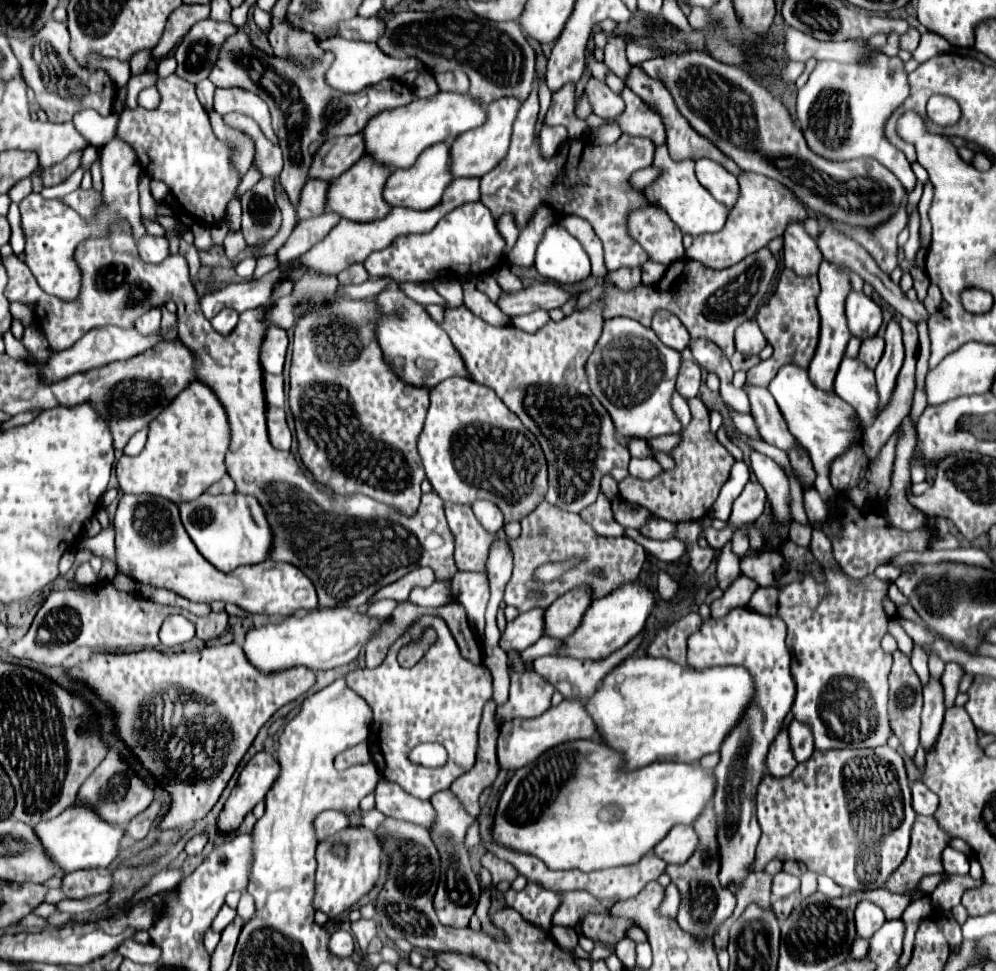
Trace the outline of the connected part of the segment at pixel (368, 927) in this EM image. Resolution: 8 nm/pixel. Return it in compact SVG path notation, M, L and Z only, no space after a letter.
M358 920L358 922L352 922L352 932L356 936L356 942L360 944L360 950L362 954L366 954L366 948L368 948L368 942L376 936L378 932L378 924L374 920Z

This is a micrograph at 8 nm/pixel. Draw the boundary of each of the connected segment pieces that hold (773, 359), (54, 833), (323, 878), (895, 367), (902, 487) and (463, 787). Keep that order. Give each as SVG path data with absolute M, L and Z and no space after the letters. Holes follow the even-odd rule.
M782 270L778 286L774 296L768 300L766 306L762 306L756 314L756 322L760 324L762 332L766 334L768 342L774 348L774 354L756 364L748 370L748 382L754 386L768 386L772 376L776 376L776 370L780 370L784 364L798 364L802 368L808 368L808 362L814 356L816 350L816 336L818 336L818 308L816 308L816 296L818 296L818 276L798 276L792 270Z
M86 802L70 806L64 810L64 814L58 814L48 822L40 822L36 826L36 834L48 850L48 856L66 872L84 868L108 868L118 858L120 842L124 838L124 830L120 826L114 826L100 818L100 814L96 814L92 806L86 806Z
M352 826L342 830L340 834L334 834L332 838L324 838L318 842L316 850L316 888L314 888L314 910L322 910L326 916L334 918L342 912L350 910L362 896L366 896L380 878L380 866L382 866L382 842L376 838L376 834L370 834L370 830L362 826ZM336 840L344 840L350 848L350 854L346 860L340 860L330 854L330 844Z
M890 320L886 334L886 348L882 354L882 360L876 366L876 388L878 388L878 412L882 412L884 406L888 406L892 392L896 388L896 380L904 362L904 346L902 346L902 330L896 320Z
M908 416L902 422L902 428L904 428L904 436L898 440L898 448L896 448L892 486L886 496L886 514L894 526L902 530L916 530L926 524L926 516L920 510L916 510L906 498L906 484L910 480L908 460L916 446L916 432Z
M494 700L486 702L484 712L482 712L482 722L480 722L480 740L478 740L478 760L474 764L474 768L460 776L450 790L456 794L456 798L462 802L464 810L468 814L478 814L478 796L482 794L482 790L486 786L490 786L498 772L500 772L500 764L496 758L496 740L498 740L498 724L494 720L496 714L496 704Z

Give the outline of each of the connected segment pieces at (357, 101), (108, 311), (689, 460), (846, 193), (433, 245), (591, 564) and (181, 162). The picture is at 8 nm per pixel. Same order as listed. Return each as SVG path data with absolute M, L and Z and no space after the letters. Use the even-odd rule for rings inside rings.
M238 32L226 40L226 44L220 50L220 60L214 64L210 72L210 80L218 88L244 88L248 92L258 94L264 98L264 102L270 108L272 114L272 126L278 134L280 148L284 152L284 170L282 170L282 188L286 190L292 204L298 204L300 190L304 188L304 182L308 182L312 156L308 152L308 146L312 142L324 142L334 136L348 136L358 134L364 130L366 122L374 118L376 114L384 110L394 110L398 106L410 104L414 100L414 92L398 78L390 78L384 82L378 82L376 86L366 86L364 90L356 94L338 92L332 86L326 84L326 70L334 62L334 54L326 52L322 62L318 66L302 70L302 66L294 58L278 60L274 56L266 56L260 50L256 50L248 36L244 32ZM252 52L254 52L254 66L252 66ZM300 104L304 108L304 120L302 130L298 130L298 124L292 124L292 106Z
M116 226L112 230L112 236L106 240L86 240L86 246L78 246L76 250L76 262L82 270L82 292L74 302L64 302L56 296L46 294L40 290L34 274L26 268L26 262L20 260L16 254L2 258L4 268L8 272L8 286L6 286L6 298L18 300L22 304L32 302L36 306L36 322L44 330L52 350L60 352L68 346L72 346L76 340L80 340L88 330L96 326L120 326L120 328L132 328L136 322L136 316L150 310L150 304L160 304L166 300L174 300L178 304L178 316L180 316L180 332L178 336L182 342L196 352L200 360L198 378L206 382L216 396L220 398L222 406L228 412L228 420L232 426L232 442L230 450L226 454L226 468L232 480L236 482L236 490L240 494L250 494L260 500L260 504L266 510L268 522L274 530L274 548L270 558L290 562L296 568L300 568L316 586L318 590L318 602L322 608L334 608L334 606L346 606L346 608L360 608L366 604L378 590L380 590L380 576L382 576L382 588L400 580L404 574L418 566L430 566L434 568L434 574L438 580L450 580L456 574L454 566L454 536L444 516L442 498L434 492L424 494L420 508L412 518L406 518L398 510L392 510L390 506L384 506L368 496L336 496L328 494L318 482L314 482L310 476L306 476L292 452L276 450L270 444L268 430L266 430L266 400L262 390L262 368L258 358L258 348L262 340L262 332L266 330L266 324L262 322L260 310L248 310L240 314L240 320L232 334L218 334L212 330L210 322L204 320L204 316L198 310L198 296L192 288L190 276L188 276L188 262L182 254L168 256L162 264L146 264L140 260L134 240L130 238L128 226Z
M696 396L688 400L692 420L690 424L680 432L680 442L676 448L672 448L670 456L674 460L672 470L660 472L652 480L640 480L634 476L626 476L618 482L620 496L626 502L644 506L652 514L668 520L668 522L682 522L682 520L700 520L710 514L712 504L716 502L720 488L730 476L730 466L734 464L734 458L728 454L728 450L716 440L716 436L710 432L710 412L704 406L704 402Z
M690 52L646 60L642 70L670 90L680 114L694 130L716 144L744 172L778 180L804 198L814 212L818 210L832 220L870 228L884 222L906 196L896 176L872 158L832 162L814 154L782 102L772 98L736 66L722 64L706 52Z
M482 202L464 204L446 214L430 232L410 234L392 242L380 252L372 252L364 260L370 278L390 276L396 282L430 282L440 276L472 276L494 272L504 260L506 242L496 230L492 212Z
M546 500L540 502L540 506L536 506L536 510L532 510L520 524L522 524L520 536L506 538L506 544L514 558L514 570L512 570L512 578L504 588L504 604L516 608L520 614L534 606L548 608L556 598L560 598L572 586L580 586L580 584L588 584L590 588L594 588L594 598L602 598L608 592L616 590L620 584L636 580L646 560L646 550L634 540L626 536L620 538L596 536L592 526L588 526L588 522L580 518L580 514L560 510L558 506L548 504ZM572 556L582 556L584 562L574 570L566 572L560 580L552 584L536 584L532 580L532 574L540 564L560 562ZM596 570L600 570L600 574L594 574ZM530 594L538 594L538 596L530 596Z
M172 74L168 78L158 80L158 92L160 92L160 106L156 110L126 108L122 112L122 120L118 124L118 136L134 148L142 170L154 180L164 182L172 190L182 210L190 212L202 224L218 224L226 220L226 204L230 202L230 198L236 192L236 186L240 184L238 174L230 166L230 146L214 136L208 114L196 96L194 84L184 82L176 74Z

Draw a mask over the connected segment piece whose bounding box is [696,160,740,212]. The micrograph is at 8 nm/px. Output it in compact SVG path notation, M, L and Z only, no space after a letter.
M696 160L696 178L702 186L710 190L710 194L732 212L736 206L740 188L738 178L734 178L730 172L726 172L722 166L718 166L712 160Z

